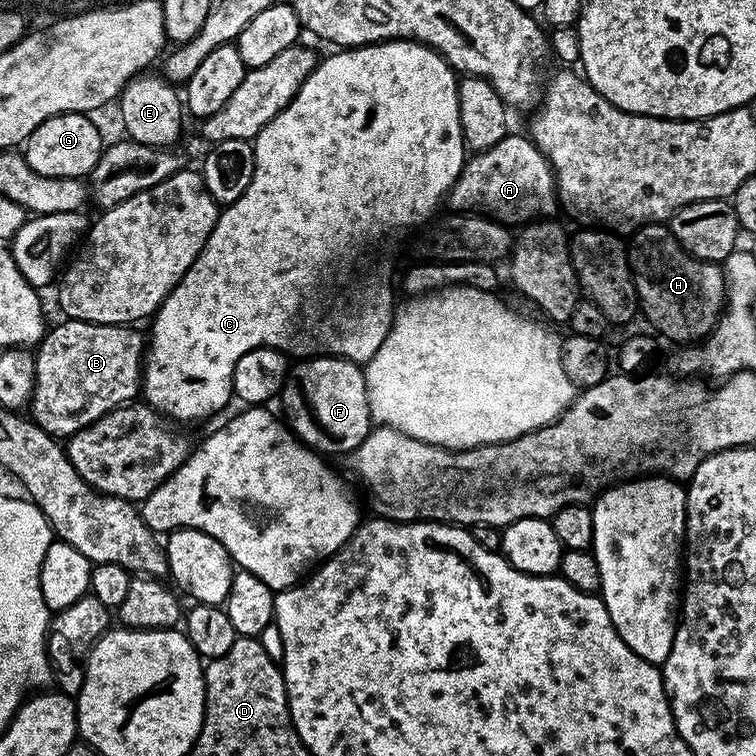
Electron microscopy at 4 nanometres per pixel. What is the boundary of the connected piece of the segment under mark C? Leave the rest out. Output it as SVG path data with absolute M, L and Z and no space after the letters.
M394 39L381 40L378 44L366 44L358 48L340 48L333 52L336 52L333 56L328 56L325 60L323 57L317 63L314 71L305 78L302 86L296 91L296 97L273 120L266 122L266 126L258 133L252 144L252 149L254 150L254 178L250 182L250 186L246 186L246 194L242 194L242 198L238 198L238 202L220 208L220 217L216 220L214 230L210 230L210 238L206 238L206 246L200 251L198 258L194 258L190 270L186 270L186 274L178 282L178 286L174 286L172 293L160 303L160 308L156 311L156 315L151 317L152 336L150 332L146 340L146 351L142 365L142 396L148 407L153 408L155 412L159 412L161 416L167 418L169 421L175 422L175 420L181 420L184 424L192 424L195 420L204 420L207 416L212 416L215 412L222 411L232 396L232 375L234 374L234 366L238 362L238 358L242 358L242 354L246 354L255 348L277 348L279 352L291 354L293 357L296 355L296 358L343 356L346 360L355 360L357 362L366 362L370 358L374 358L374 354L378 354L382 342L386 342L386 334L392 328L392 321L394 319L394 307L392 308L392 276L388 273L388 255L391 254L392 247L396 244L396 239L407 228L412 228L415 224L420 224L423 220L430 219L439 210L440 204L442 208L448 194L448 189L452 188L458 174L464 169L466 149L464 139L462 138L460 115L458 114L458 73L455 68L451 68L448 65L448 61L436 49L431 48L428 44L420 44L417 40Z

